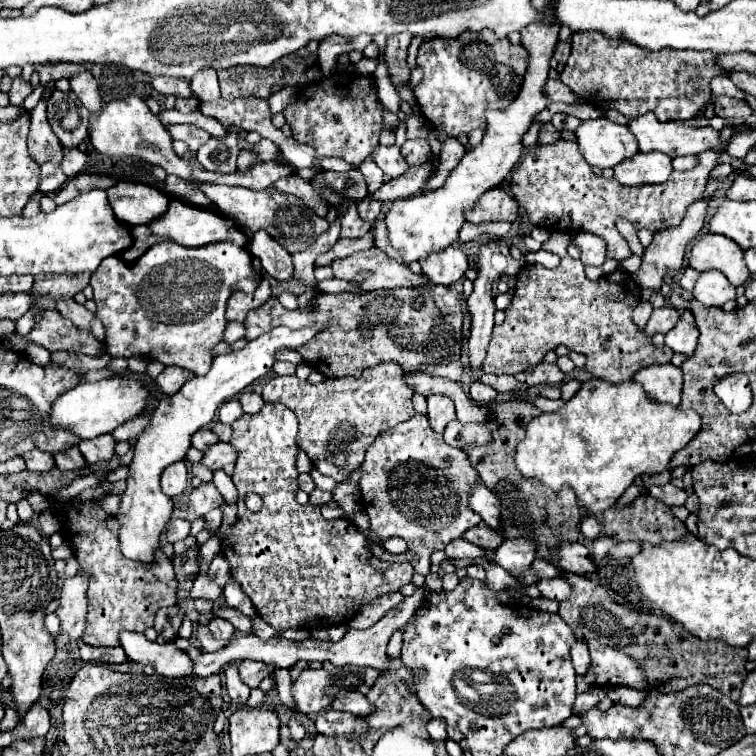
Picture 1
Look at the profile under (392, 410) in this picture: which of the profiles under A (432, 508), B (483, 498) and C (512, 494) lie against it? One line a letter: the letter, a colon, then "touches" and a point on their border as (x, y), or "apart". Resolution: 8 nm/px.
A: touches (384, 431)
B: apart
C: touches (410, 384)

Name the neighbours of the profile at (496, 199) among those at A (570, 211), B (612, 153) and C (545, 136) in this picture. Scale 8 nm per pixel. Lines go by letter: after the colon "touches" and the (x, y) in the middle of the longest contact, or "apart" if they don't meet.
A: touches (513, 197)
B: apart
C: apart

